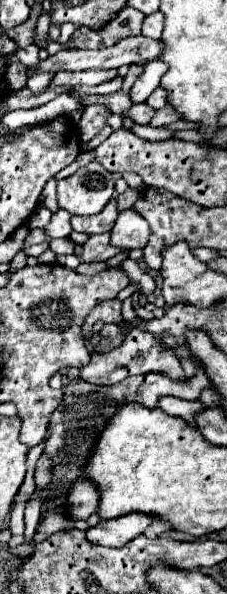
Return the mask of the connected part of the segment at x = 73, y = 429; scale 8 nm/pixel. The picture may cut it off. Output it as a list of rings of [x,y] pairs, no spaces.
[[[195,361],[195,367],[197,367],[197,375],[193,379],[187,379],[185,383],[175,383],[171,381],[169,377],[161,375],[161,373],[147,373],[147,375],[137,375],[137,377],[127,377],[125,381],[117,383],[117,385],[111,385],[111,387],[97,387],[97,385],[91,385],[91,383],[85,383],[83,379],[79,379],[75,385],[73,383],[67,383],[63,389],[65,389],[65,397],[63,397],[63,403],[57,407],[57,411],[51,415],[51,423],[49,423],[49,439],[45,441],[45,453],[51,455],[53,459],[53,481],[49,487],[45,487],[43,491],[35,491],[35,495],[43,495],[47,493],[47,503],[49,503],[49,511],[45,515],[45,521],[39,523],[37,527],[37,535],[33,537],[33,543],[23,543],[19,549],[19,557],[27,559],[35,545],[41,543],[43,539],[47,539],[49,535],[57,533],[57,531],[63,531],[67,529],[73,521],[69,517],[65,517],[67,513],[61,513],[61,509],[57,511],[57,507],[61,505],[61,501],[65,499],[65,491],[83,477],[83,467],[89,459],[89,453],[91,453],[91,447],[95,445],[95,437],[99,437],[99,433],[103,431],[107,419],[113,415],[113,411],[123,405],[123,403],[139,403],[143,407],[155,407],[157,405],[157,399],[163,397],[163,395],[173,395],[173,397],[179,397],[179,399],[189,399],[189,401],[195,401],[199,397],[199,393],[205,389],[205,387],[211,387],[211,381],[209,377],[205,375],[205,371],[197,365]]]

